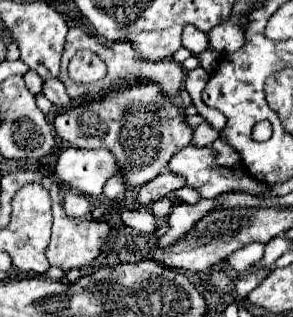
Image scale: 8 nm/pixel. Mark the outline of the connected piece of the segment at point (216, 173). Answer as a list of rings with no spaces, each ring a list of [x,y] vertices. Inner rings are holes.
[[[190,144],[184,150],[180,150],[176,156],[172,156],[172,160],[168,162],[166,168],[184,176],[186,186],[198,190],[202,198],[216,198],[224,192],[250,192],[254,196],[262,196],[266,192],[266,184],[256,182],[252,176],[248,176],[240,168],[224,168],[224,166],[216,164],[216,152],[212,148],[198,148],[198,146]]]

